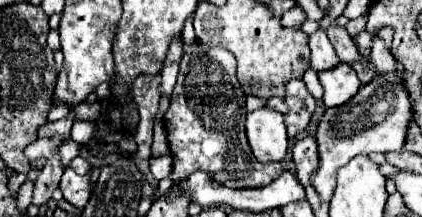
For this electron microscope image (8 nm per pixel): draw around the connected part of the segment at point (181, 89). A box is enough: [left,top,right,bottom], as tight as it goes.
[163,44,283,188]

